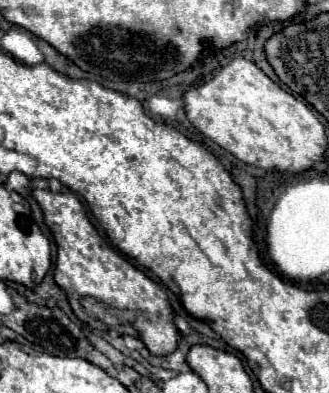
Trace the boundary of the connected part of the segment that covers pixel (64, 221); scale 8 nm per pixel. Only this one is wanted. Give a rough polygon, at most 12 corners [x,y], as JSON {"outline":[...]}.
{"outline":[[34,189],[54,281],[94,329],[174,351],[166,291],[98,235],[76,195]]}

